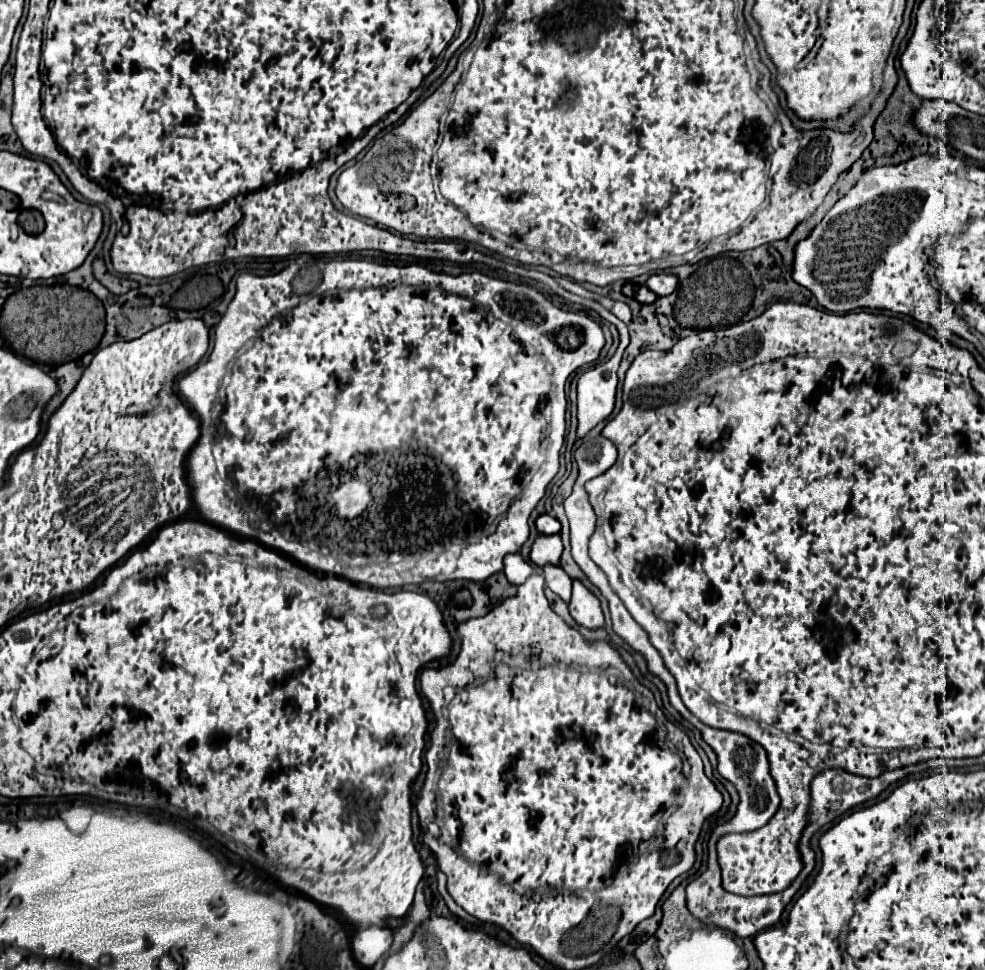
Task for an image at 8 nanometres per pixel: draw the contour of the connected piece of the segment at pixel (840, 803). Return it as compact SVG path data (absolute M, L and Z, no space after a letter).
M938 758L921 762L914 765L908 765L908 767L900 767L900 769L892 769L892 771L886 771L882 773L880 777L874 777L874 779L868 779L868 777L858 777L858 775L852 775L852 773L846 773L844 769L826 769L822 773L818 773L812 783L810 783L810 821L808 821L808 827L804 827L804 835L800 837L800 857L804 857L804 869L808 869L808 875L810 871L814 869L814 851L810 849L810 837L824 825L824 823L830 823L832 819L836 819L838 815L846 813L848 809L868 801L868 799L874 799L878 797L888 785L892 785L894 781L898 779L904 779L912 773L920 773L920 771L926 771L930 768L936 768L938 766L946 766L946 759Z

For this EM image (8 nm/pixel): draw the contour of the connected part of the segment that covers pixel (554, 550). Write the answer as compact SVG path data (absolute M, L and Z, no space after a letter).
M540 535L532 551L528 555L528 561L534 563L536 567L546 567L546 565L560 565L560 553L562 553L562 539L560 535Z

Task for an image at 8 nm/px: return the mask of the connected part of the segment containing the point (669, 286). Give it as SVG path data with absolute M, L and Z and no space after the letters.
M660 273L660 275L652 275L646 285L648 285L648 289L654 291L656 295L664 297L664 295L670 295L670 293L676 291L676 287L678 287L678 277Z

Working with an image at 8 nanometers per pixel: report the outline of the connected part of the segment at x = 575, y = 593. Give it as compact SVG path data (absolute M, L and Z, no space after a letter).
M574 581L574 589L572 589L572 601L570 601L570 615L574 617L574 621L590 631L596 631L604 625L604 615L600 609L600 601L580 583Z

